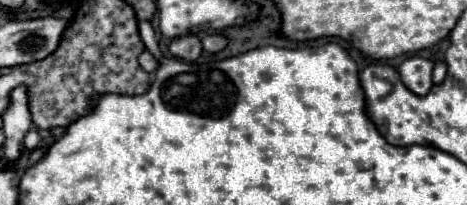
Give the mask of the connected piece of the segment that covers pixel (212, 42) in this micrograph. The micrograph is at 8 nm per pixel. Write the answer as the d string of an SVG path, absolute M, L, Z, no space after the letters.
M209 34L209 36L203 38L203 50L211 52L211 54L221 52L227 44L229 44L229 40L227 40L227 36L223 36L223 34Z

